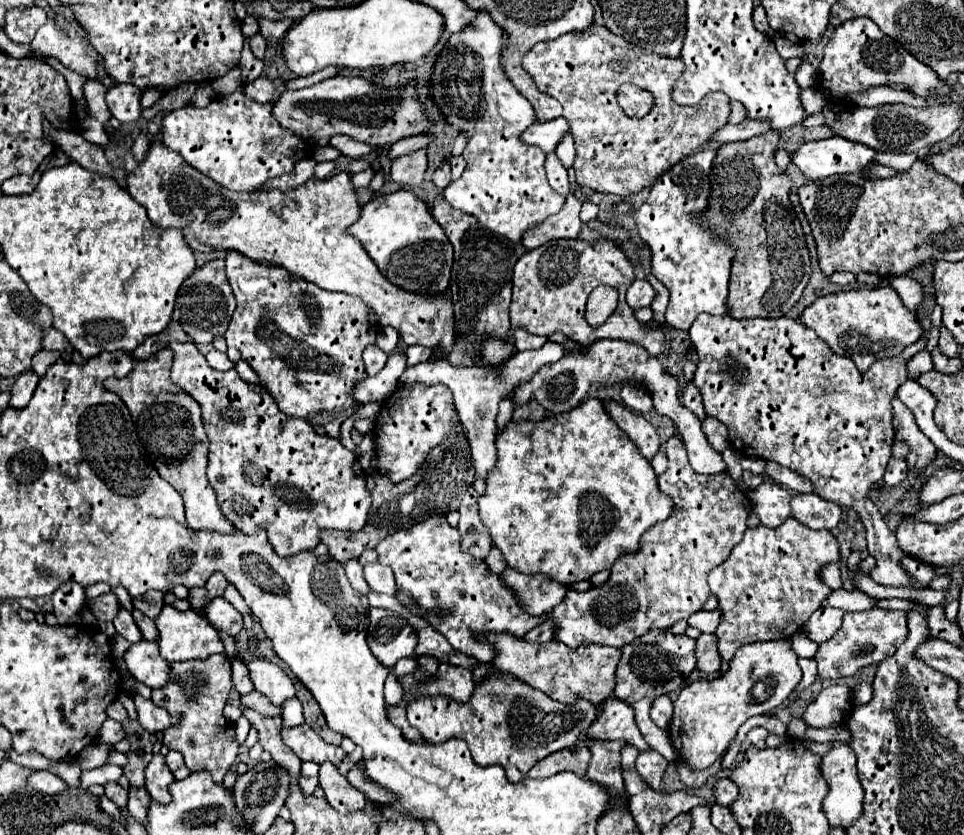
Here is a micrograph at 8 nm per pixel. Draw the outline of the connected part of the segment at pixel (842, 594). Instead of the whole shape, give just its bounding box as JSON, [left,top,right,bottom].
[827,589,875,611]

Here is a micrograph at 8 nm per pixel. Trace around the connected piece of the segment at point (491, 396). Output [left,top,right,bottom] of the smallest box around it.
[399,341,565,477]

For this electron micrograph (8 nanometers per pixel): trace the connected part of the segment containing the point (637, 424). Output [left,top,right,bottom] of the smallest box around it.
[603,401,659,461]

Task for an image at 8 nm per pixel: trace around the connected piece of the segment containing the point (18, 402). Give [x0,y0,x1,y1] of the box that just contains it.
[9,371,39,409]

